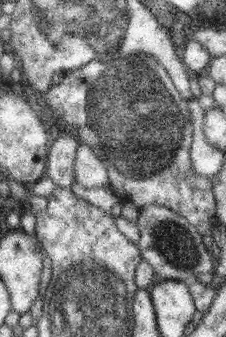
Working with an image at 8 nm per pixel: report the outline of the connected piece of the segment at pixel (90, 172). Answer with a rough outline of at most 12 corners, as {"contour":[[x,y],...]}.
{"contour":[[81,144],[75,176],[88,189],[109,185],[107,167]]}

